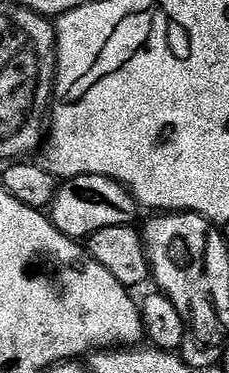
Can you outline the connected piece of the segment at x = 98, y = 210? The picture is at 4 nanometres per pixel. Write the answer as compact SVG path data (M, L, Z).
M80 175L64 180L58 186L53 202L47 208L49 219L68 239L88 240L89 236L99 233L99 229L130 226L139 211L135 197L123 184L111 177Z

